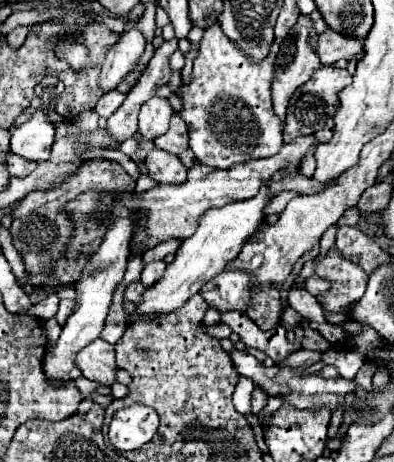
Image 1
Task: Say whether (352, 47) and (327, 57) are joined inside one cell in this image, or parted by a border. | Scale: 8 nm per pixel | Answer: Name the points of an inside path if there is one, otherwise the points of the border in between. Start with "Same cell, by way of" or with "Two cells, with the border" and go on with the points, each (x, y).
Same cell, by way of (339, 54)

